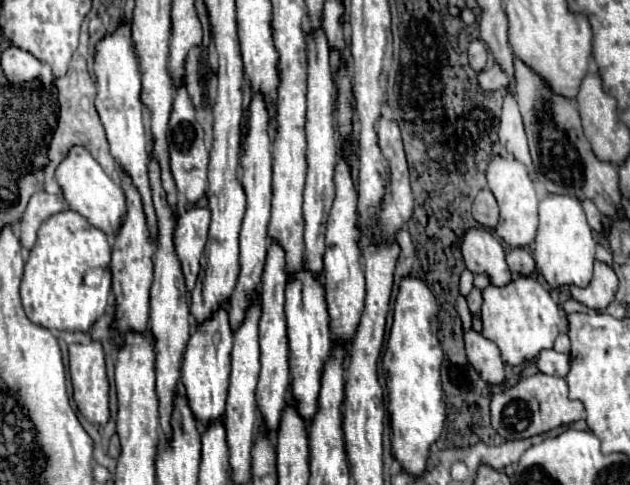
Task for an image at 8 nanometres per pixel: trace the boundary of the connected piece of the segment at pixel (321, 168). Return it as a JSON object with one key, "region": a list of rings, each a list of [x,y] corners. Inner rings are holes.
{"region":[[[323,30],[307,36],[309,48],[309,76],[307,76],[307,180],[303,190],[303,218],[305,218],[305,268],[321,278],[323,272],[323,252],[325,252],[325,226],[329,218],[329,210],[335,198],[333,174],[337,166],[337,142],[335,142],[335,126],[333,126],[333,78],[329,66],[329,44]]]}

